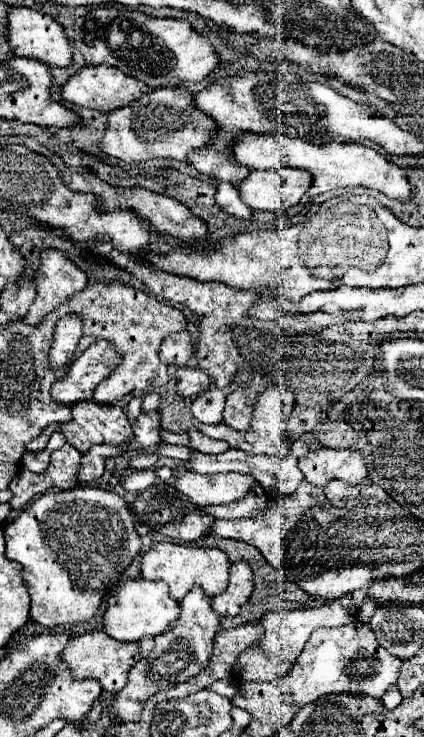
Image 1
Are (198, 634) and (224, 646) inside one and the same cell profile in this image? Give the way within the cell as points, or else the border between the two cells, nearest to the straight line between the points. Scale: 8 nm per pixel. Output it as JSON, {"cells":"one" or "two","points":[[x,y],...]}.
{"cells":"two","points":[[175,686],[194,678],[207,666],[212,656],[215,636],[220,627]]}

